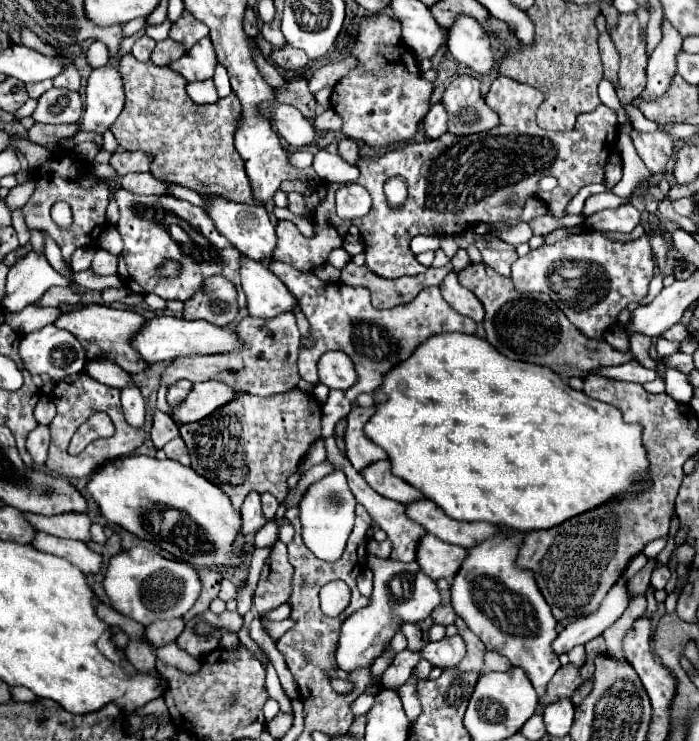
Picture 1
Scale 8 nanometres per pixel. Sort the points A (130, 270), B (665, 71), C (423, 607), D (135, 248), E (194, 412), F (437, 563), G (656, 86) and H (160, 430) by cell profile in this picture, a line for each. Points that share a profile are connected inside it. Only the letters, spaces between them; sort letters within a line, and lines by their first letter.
A D
B G
C
E
F
H

